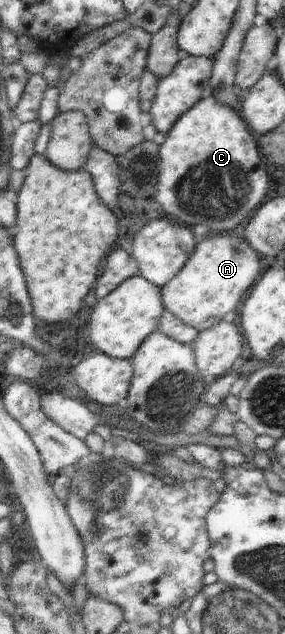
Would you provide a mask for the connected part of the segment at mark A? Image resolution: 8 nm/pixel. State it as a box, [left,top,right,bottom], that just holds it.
[161,233,260,332]

